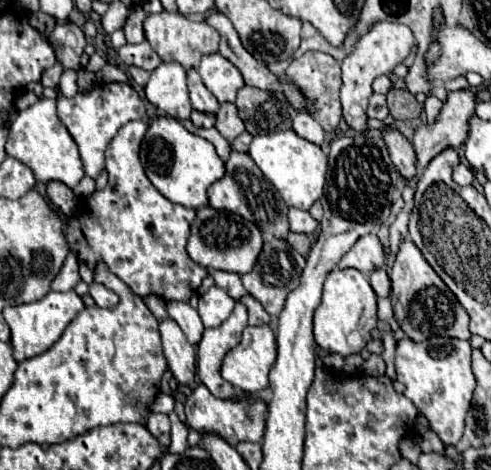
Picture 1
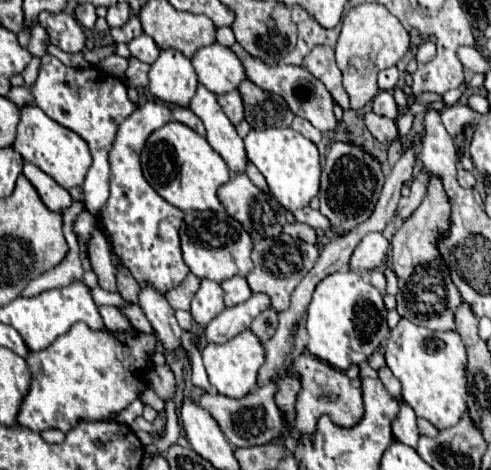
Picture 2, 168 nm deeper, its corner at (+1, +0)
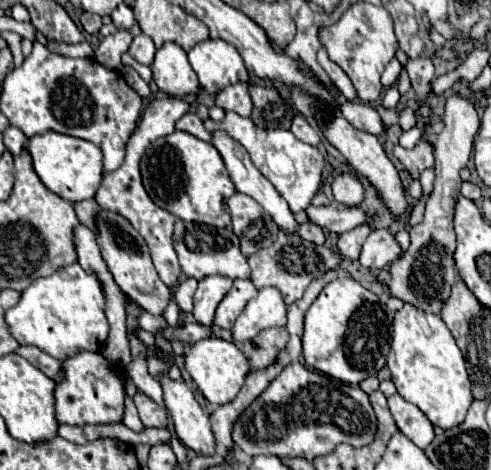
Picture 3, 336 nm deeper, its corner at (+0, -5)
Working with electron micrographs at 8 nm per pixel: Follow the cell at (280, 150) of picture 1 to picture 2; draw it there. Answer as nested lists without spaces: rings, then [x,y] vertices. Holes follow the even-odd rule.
[[[270,127],[262,131],[248,131],[244,137],[248,159],[260,169],[266,177],[272,195],[288,211],[298,211],[310,203],[310,199],[320,189],[320,157],[312,141],[292,131],[290,127]]]

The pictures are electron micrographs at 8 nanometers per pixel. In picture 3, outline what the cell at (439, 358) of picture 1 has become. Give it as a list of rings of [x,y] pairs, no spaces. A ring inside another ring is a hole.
[[[405,304],[403,310],[395,314],[387,368],[391,370],[391,382],[397,386],[397,392],[407,402],[415,404],[433,426],[447,430],[465,420],[465,414],[473,402],[471,382],[463,352],[455,344],[455,338],[443,324],[441,316],[431,316]]]

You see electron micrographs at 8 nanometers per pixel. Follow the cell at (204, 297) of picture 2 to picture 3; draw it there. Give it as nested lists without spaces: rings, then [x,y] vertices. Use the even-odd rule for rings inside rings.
[[[207,276],[199,280],[199,288],[195,292],[195,308],[193,308],[193,316],[199,324],[203,326],[213,324],[215,310],[229,288],[231,288],[231,280],[223,276]]]

